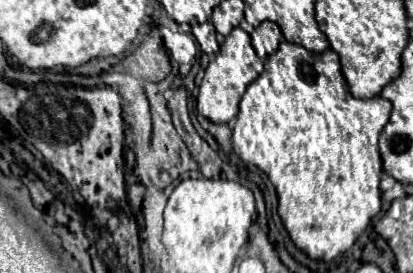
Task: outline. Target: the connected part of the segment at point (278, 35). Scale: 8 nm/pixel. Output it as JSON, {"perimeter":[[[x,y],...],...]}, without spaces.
{"perimeter":[[[262,22],[260,26],[256,26],[252,38],[256,48],[260,44],[266,48],[266,54],[274,54],[278,50],[278,44],[282,42],[282,32],[274,22]]]}

